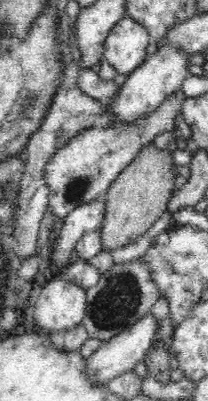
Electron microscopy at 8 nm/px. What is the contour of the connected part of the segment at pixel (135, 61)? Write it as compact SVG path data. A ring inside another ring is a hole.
M125 16L112 28L104 44L105 59L118 74L130 75L145 62L149 35L142 24Z

